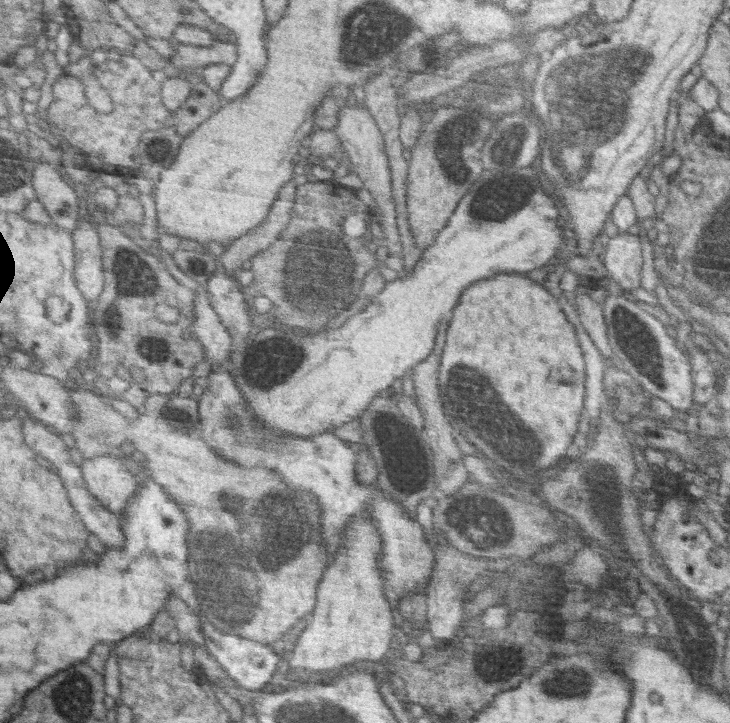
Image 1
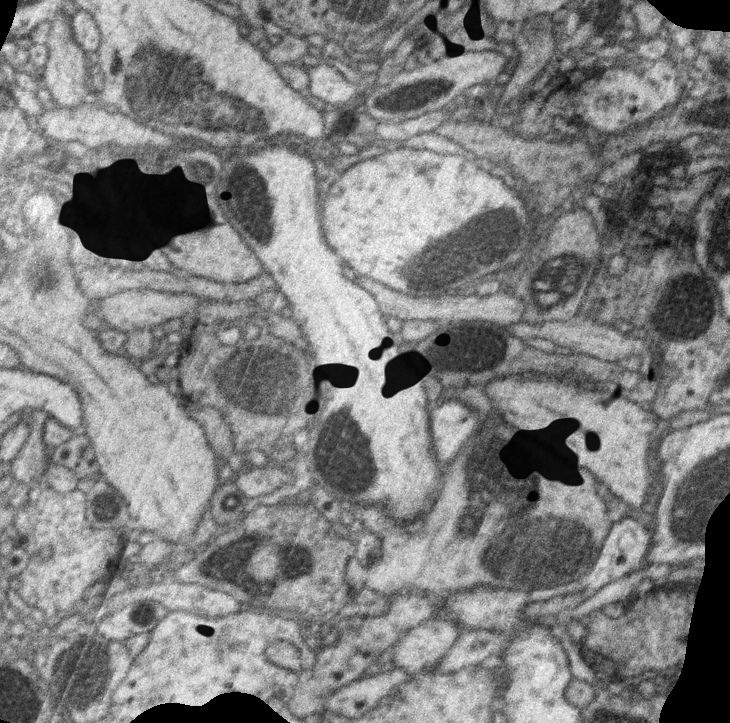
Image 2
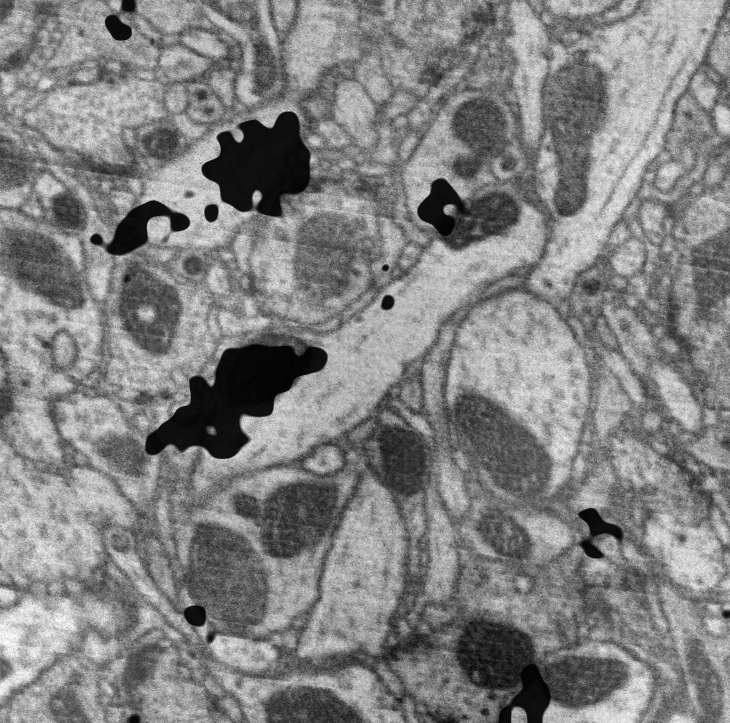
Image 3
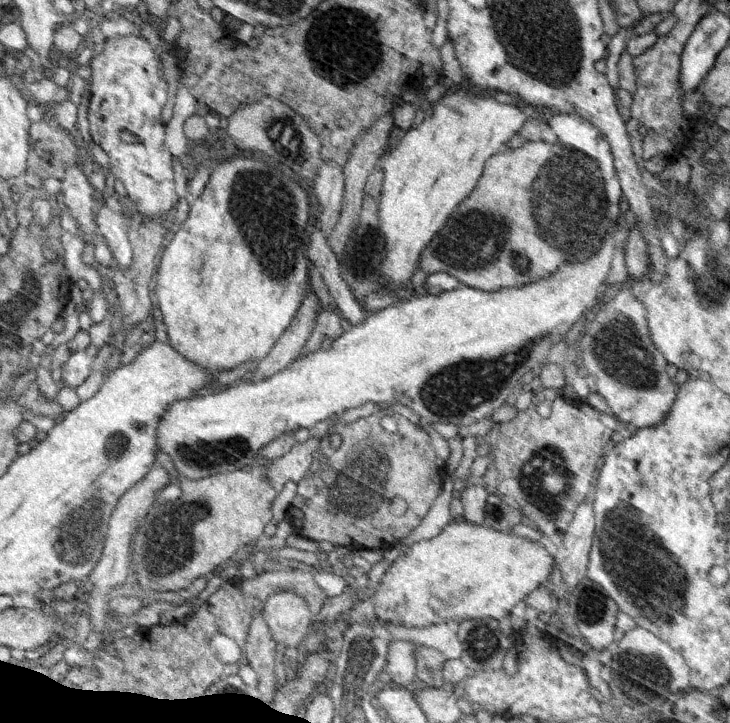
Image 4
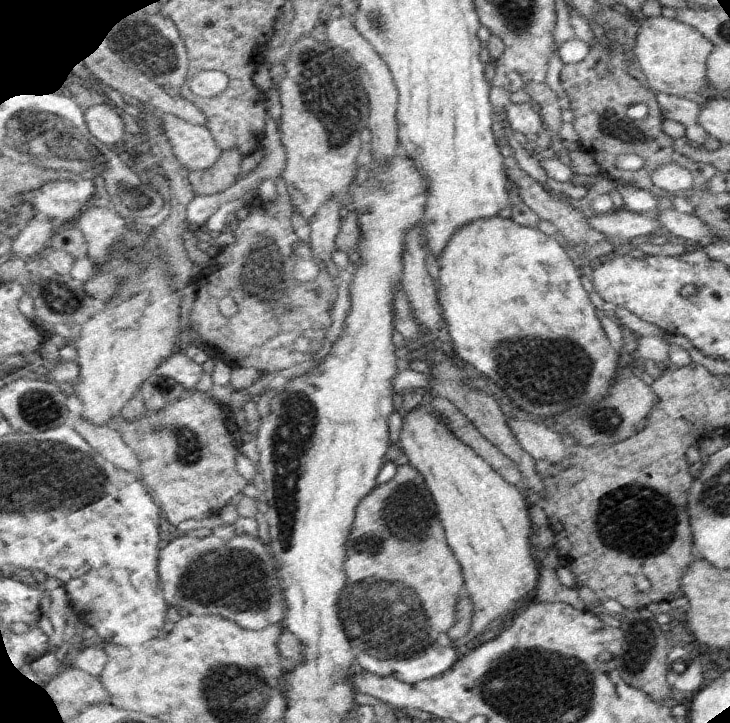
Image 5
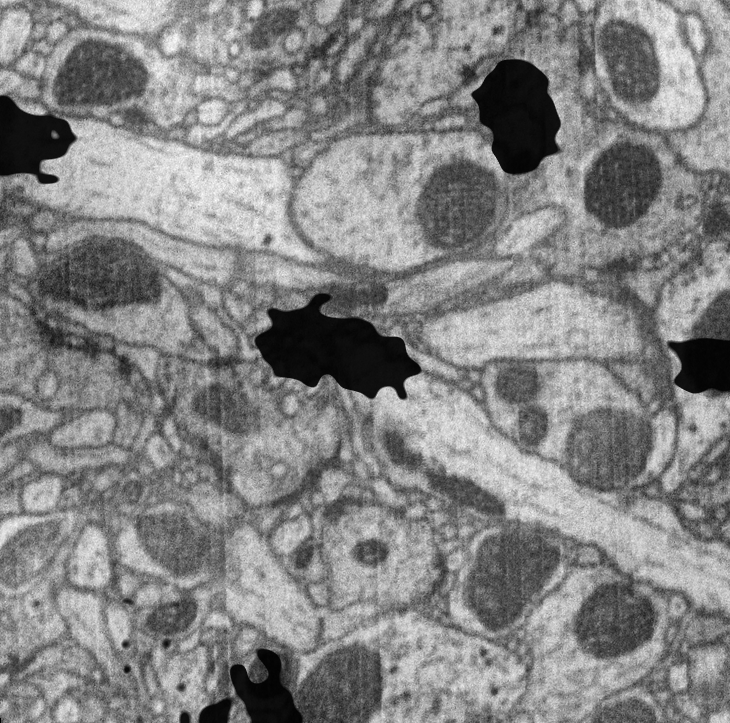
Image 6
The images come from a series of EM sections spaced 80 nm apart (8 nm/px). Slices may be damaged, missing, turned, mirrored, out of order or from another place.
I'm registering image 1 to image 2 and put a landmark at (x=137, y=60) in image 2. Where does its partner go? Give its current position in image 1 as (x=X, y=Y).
(x=600, y=66)

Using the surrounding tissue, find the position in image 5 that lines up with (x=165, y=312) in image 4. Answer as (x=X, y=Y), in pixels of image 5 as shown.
(x=519, y=224)

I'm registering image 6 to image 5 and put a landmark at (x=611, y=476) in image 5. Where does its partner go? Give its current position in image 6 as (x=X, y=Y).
(x=573, y=186)

